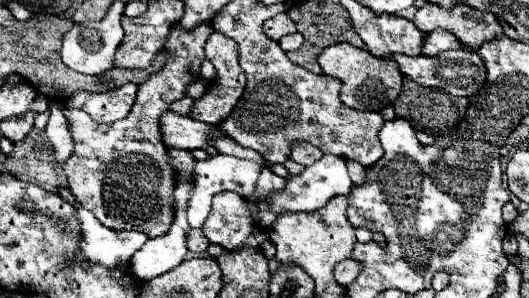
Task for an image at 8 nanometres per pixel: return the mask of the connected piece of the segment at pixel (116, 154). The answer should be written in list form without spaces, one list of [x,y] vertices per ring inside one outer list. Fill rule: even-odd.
[[[179,23],[171,25],[163,47],[167,49],[167,63],[139,85],[133,109],[125,119],[111,125],[97,125],[85,111],[65,108],[64,115],[75,143],[75,151],[69,157],[69,181],[85,181],[85,191],[73,191],[73,195],[105,227],[115,231],[137,229],[149,237],[167,235],[173,219],[171,193],[175,173],[161,141],[159,117],[169,111],[171,101],[185,97],[187,85],[199,77],[199,67],[205,61],[203,45],[211,33],[211,23],[201,23],[191,31],[179,27]]]

